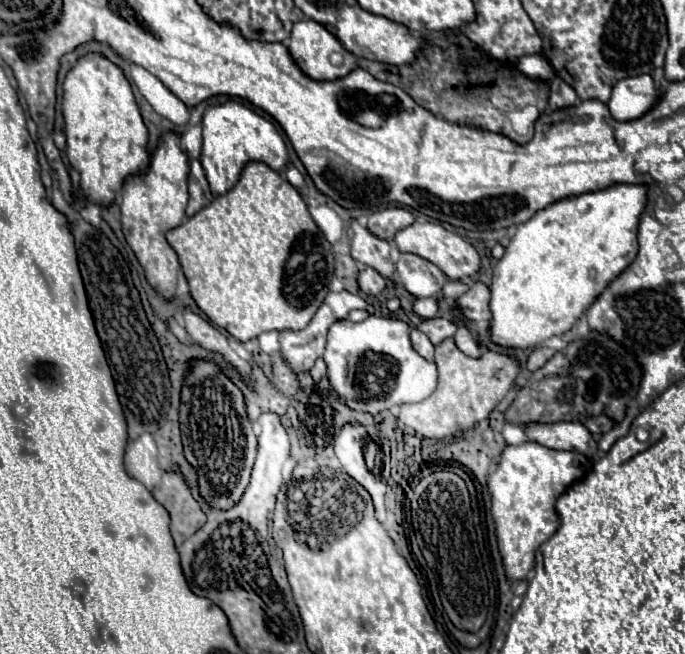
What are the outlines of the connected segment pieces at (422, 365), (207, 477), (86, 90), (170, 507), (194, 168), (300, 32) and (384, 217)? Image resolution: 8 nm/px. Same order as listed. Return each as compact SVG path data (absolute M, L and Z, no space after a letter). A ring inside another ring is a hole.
M368 316L364 322L350 322L340 320L330 326L328 344L324 352L324 360L328 366L328 380L336 394L348 400L348 406L362 412L382 412L406 402L422 402L428 398L438 384L438 370L432 360L422 358L410 342L410 326L398 318L384 318L384 316Z
M194 358L188 362L188 372L180 390L178 416L184 458L196 472L200 496L214 510L230 510L240 502L256 458L256 436L246 414L244 394L222 374L216 362Z
M90 52L78 58L68 70L62 90L68 158L70 166L80 172L80 192L74 192L74 200L82 194L100 206L110 204L114 200L114 190L122 186L122 180L146 170L146 162L150 162L146 152L148 130L134 102L132 86L120 66L98 52Z
M164 472L160 486L152 494L168 510L172 518L170 530L172 530L172 538L176 546L180 546L184 538L192 536L196 530L204 526L206 514L202 512L198 502L192 498L180 474Z
M190 160L190 174L188 174L188 206L186 214L194 216L200 208L208 206L214 200L214 194L210 192L210 184L204 176L204 170L200 166L200 160Z
M300 20L294 24L294 30L292 30L292 36L290 36L290 44L288 44L288 50L294 58L294 62L300 66L300 70L304 74L308 74L310 78L314 80L336 80L336 78L342 78L346 76L348 72L352 72L354 68L358 68L358 60L354 54L350 54L342 44L340 40L330 34L322 24L314 22L314 20ZM332 54L340 54L342 56L342 64L334 64L330 60Z
M390 206L368 216L368 230L384 240L390 240L400 228L406 228L412 222L414 222L414 214L410 210Z

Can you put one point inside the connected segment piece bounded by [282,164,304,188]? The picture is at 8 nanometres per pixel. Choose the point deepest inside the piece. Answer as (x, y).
(290, 173)

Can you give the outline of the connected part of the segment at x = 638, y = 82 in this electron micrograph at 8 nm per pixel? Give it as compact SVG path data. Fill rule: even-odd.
M640 74L624 78L614 86L608 100L608 110L612 118L618 118L620 122L642 118L642 114L646 114L646 110L650 110L660 96L662 92L656 88L652 76Z

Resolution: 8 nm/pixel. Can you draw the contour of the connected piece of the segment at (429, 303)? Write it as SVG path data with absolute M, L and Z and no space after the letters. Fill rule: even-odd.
M414 298L412 308L420 318L434 318L438 312L438 302L436 298Z

